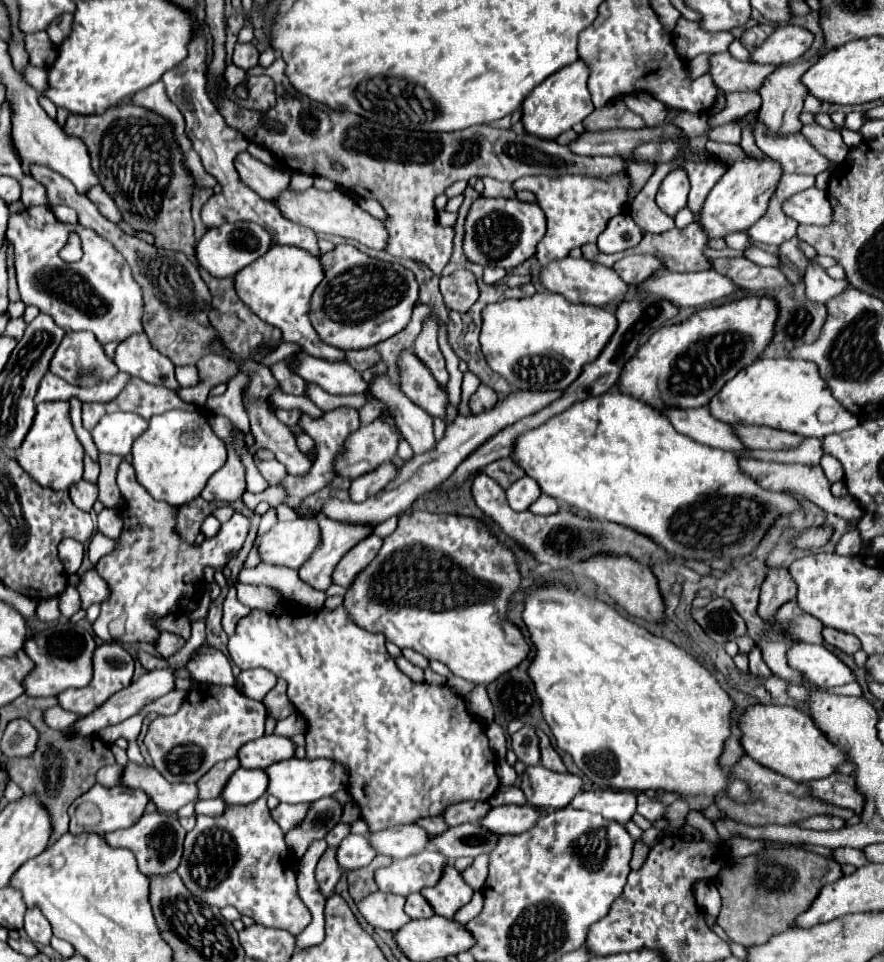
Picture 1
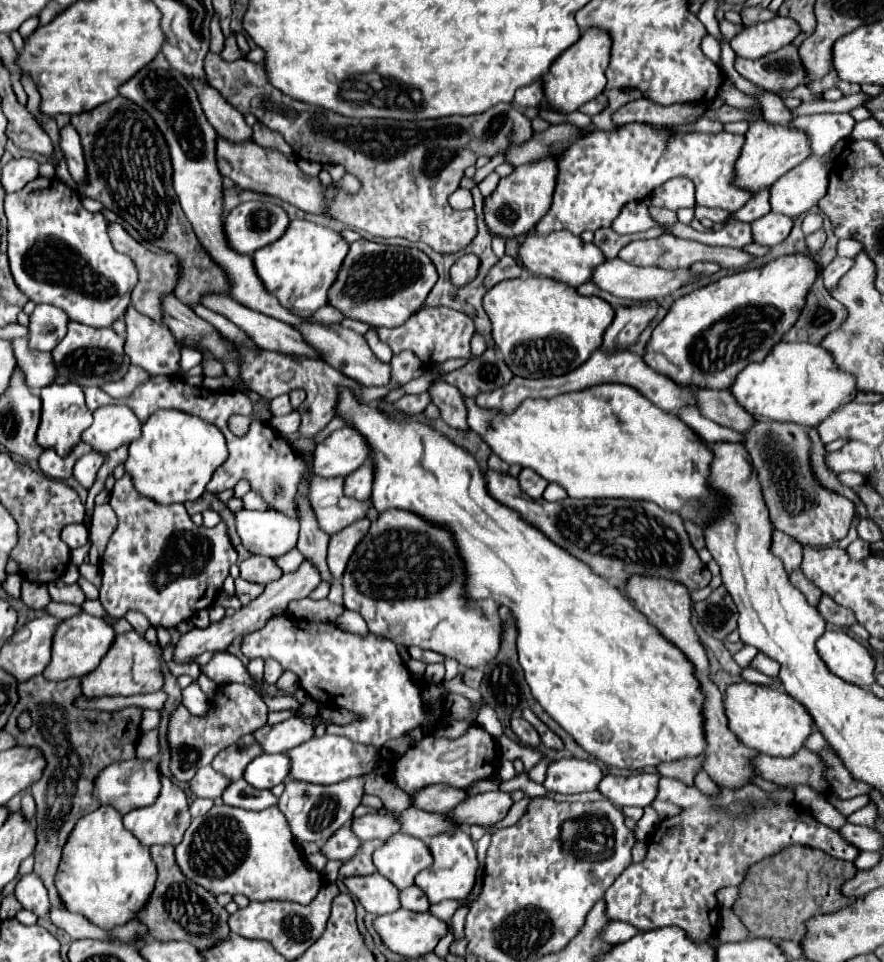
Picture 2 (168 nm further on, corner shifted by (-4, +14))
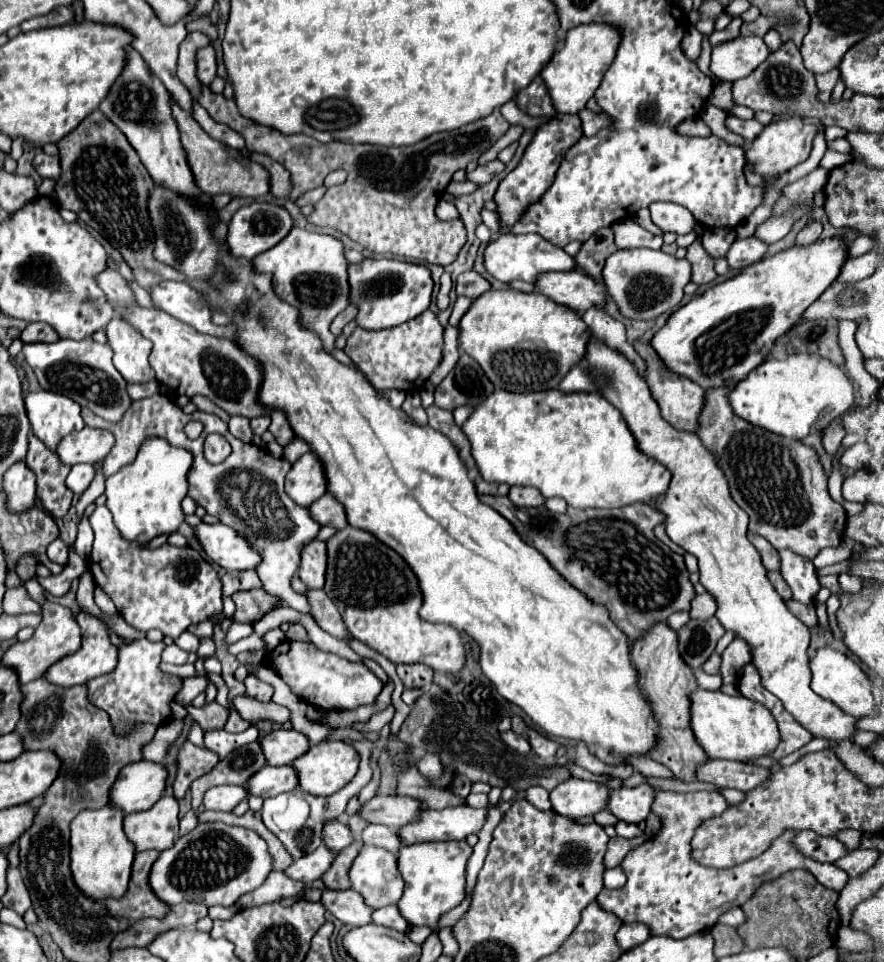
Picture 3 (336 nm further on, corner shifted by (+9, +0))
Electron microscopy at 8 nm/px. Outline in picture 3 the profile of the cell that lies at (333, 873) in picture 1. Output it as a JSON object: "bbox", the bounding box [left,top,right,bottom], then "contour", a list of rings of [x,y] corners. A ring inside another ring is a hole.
{"bbox":[239,870,305,908],"contour":[[[275,870],[267,876],[267,880],[265,880],[265,884],[261,884],[261,888],[241,896],[239,908],[261,906],[261,904],[267,904],[267,902],[281,902],[283,898],[295,896],[303,888],[305,888],[305,884],[301,884],[297,880],[289,880],[289,876]]]}

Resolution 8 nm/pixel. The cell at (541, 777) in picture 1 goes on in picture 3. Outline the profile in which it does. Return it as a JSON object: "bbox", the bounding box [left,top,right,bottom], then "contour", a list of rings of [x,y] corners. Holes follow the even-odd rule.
{"bbox":[549,778,609,816],"contour":[[[569,778],[549,792],[553,810],[561,816],[593,816],[603,810],[609,798],[609,790],[603,784]]]}

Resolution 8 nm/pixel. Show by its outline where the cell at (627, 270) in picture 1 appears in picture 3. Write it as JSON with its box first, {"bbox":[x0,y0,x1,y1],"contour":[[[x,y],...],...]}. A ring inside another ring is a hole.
{"bbox":[603,248,691,320],"contour":[[[633,248],[617,250],[607,258],[603,280],[623,316],[649,320],[657,318],[663,312],[671,312],[671,308],[677,308],[683,298],[683,286],[691,280],[691,276],[687,260],[679,260],[671,254],[665,254],[663,250]]]}

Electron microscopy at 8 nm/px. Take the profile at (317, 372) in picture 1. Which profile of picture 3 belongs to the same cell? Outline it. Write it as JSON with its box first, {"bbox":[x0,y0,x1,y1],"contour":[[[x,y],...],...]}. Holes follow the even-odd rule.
{"bbox":[151,282,237,344],"contour":[[[161,282],[151,290],[151,298],[157,308],[171,314],[173,318],[193,326],[197,332],[213,334],[213,336],[229,336],[237,344],[237,336],[233,338],[233,328],[221,328],[213,324],[213,310],[205,304],[205,296],[195,288],[189,288],[185,282]]]}

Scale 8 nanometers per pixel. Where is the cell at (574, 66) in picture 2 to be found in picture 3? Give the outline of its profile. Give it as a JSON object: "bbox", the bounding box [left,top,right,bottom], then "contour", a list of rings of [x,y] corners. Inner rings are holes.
{"bbox":[541,24,621,114],"contour":[[[581,24],[567,32],[563,46],[557,50],[557,54],[553,54],[553,58],[541,70],[541,78],[547,86],[547,92],[551,96],[557,114],[577,114],[579,110],[585,108],[587,100],[599,88],[605,70],[615,58],[619,40],[621,36],[617,34],[617,30],[607,24]]]}

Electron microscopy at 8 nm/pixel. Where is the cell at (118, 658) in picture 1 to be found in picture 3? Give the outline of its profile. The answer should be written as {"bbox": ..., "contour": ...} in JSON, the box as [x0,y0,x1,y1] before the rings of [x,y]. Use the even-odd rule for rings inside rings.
{"bbox":[87,638,181,732],"contour":[[[147,638],[131,642],[123,648],[119,648],[117,668],[113,672],[89,680],[89,684],[87,684],[89,702],[93,706],[105,710],[113,718],[117,732],[125,730],[127,726],[123,722],[129,722],[129,720],[153,722],[155,726],[159,726],[167,718],[169,702],[177,694],[177,690],[181,686],[181,678],[163,674],[159,670],[163,648],[165,648],[163,642],[151,642]]]}

